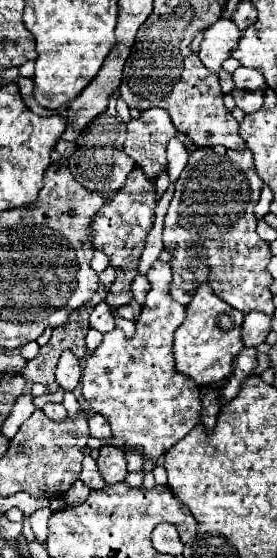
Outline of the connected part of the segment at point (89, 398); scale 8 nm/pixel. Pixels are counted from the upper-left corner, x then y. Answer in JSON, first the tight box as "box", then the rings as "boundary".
{"box":[81,262,201,460],"boundary":[[[153,262],[147,278],[153,286],[146,296],[145,306],[141,309],[141,316],[137,320],[137,332],[133,338],[125,338],[125,334],[115,328],[113,332],[103,334],[101,346],[95,350],[93,356],[85,360],[85,370],[81,378],[81,390],[83,398],[93,414],[103,414],[111,428],[113,438],[119,444],[125,444],[125,448],[143,448],[143,456],[157,460],[161,458],[173,444],[177,444],[195,424],[199,422],[199,410],[201,410],[201,398],[199,388],[189,376],[177,372],[175,358],[173,358],[173,334],[185,320],[185,306],[175,302],[167,288],[171,284],[171,266],[167,262]]]}

